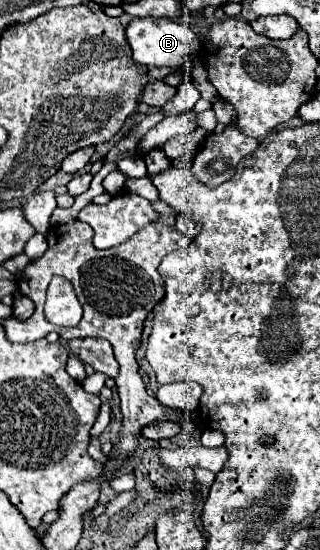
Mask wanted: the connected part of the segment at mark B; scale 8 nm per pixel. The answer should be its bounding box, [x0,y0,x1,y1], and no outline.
[126,18,202,68]

